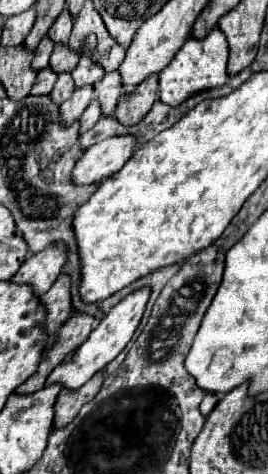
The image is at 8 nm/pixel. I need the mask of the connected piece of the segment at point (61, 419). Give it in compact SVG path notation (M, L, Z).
M99 372L85 386L81 386L81 390L75 390L75 392L61 390L61 394L59 394L57 402L55 402L53 428L67 426L77 416L77 412L81 410L81 406L87 404L91 398L95 398L95 394L99 392L101 384L103 384L103 380L101 380L101 372Z

